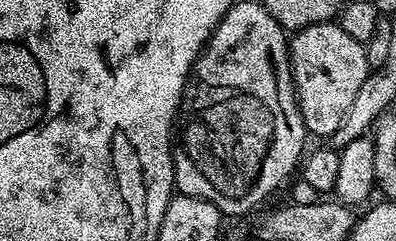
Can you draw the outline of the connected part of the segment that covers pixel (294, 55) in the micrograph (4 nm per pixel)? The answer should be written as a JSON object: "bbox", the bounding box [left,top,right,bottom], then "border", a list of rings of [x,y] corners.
{"bbox":[289,23,370,137],"border":[[[340,23],[312,24],[292,33],[289,40],[289,64],[293,67],[293,87],[297,90],[297,104],[301,107],[306,133],[332,137],[333,132],[339,130],[343,118],[351,110],[355,97],[370,74],[366,45],[355,42],[355,38],[351,38],[351,34],[347,34]]]}

